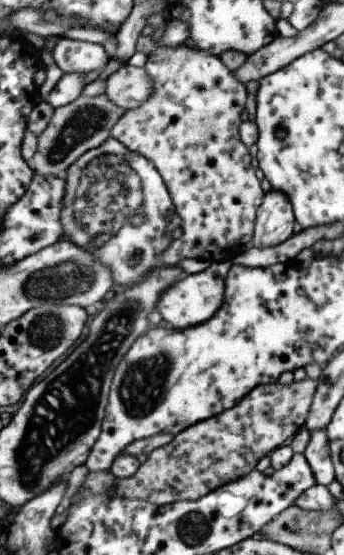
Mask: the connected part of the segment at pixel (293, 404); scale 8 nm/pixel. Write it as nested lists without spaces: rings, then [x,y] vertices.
[[[305,377],[301,381],[292,381],[289,385],[268,383],[256,385],[240,401],[236,407],[231,407],[212,419],[204,419],[177,433],[164,447],[148,453],[140,467],[128,478],[116,478],[116,495],[126,499],[142,499],[156,505],[172,503],[178,500],[195,500],[209,491],[222,487],[225,483],[236,481],[250,473],[256,463],[271,451],[280,447],[286,439],[294,437],[303,427],[308,415],[312,397],[314,397],[316,381]]]

